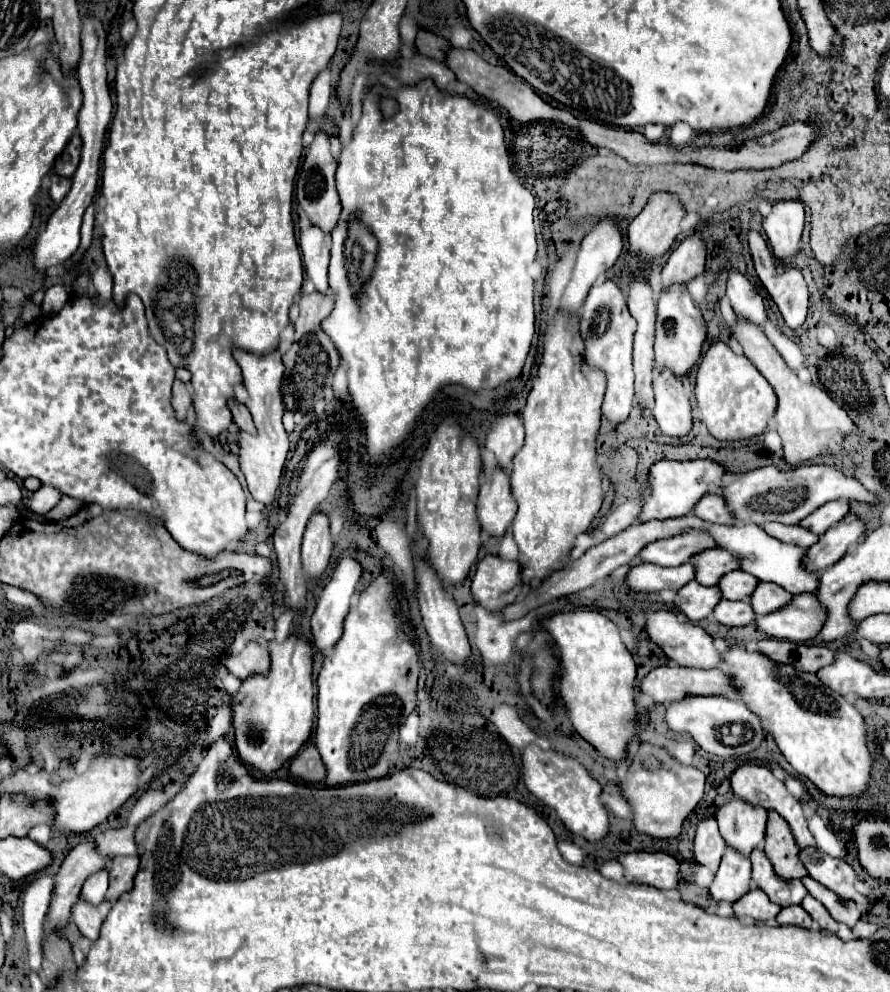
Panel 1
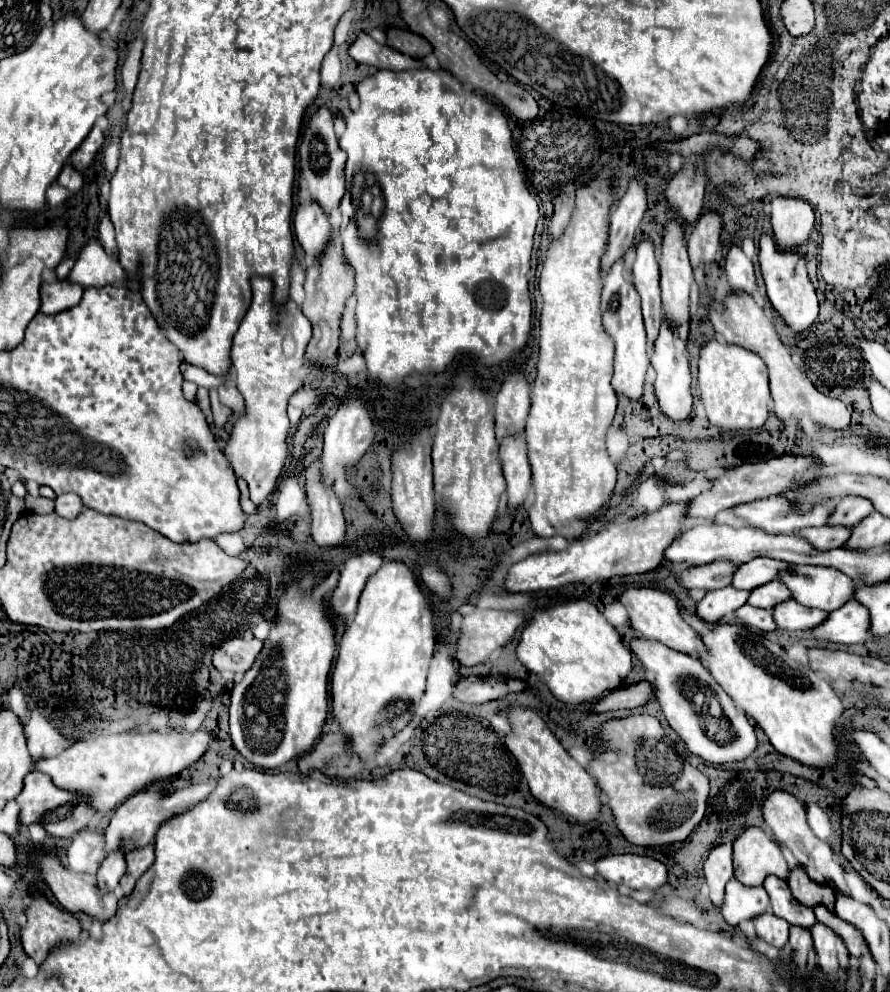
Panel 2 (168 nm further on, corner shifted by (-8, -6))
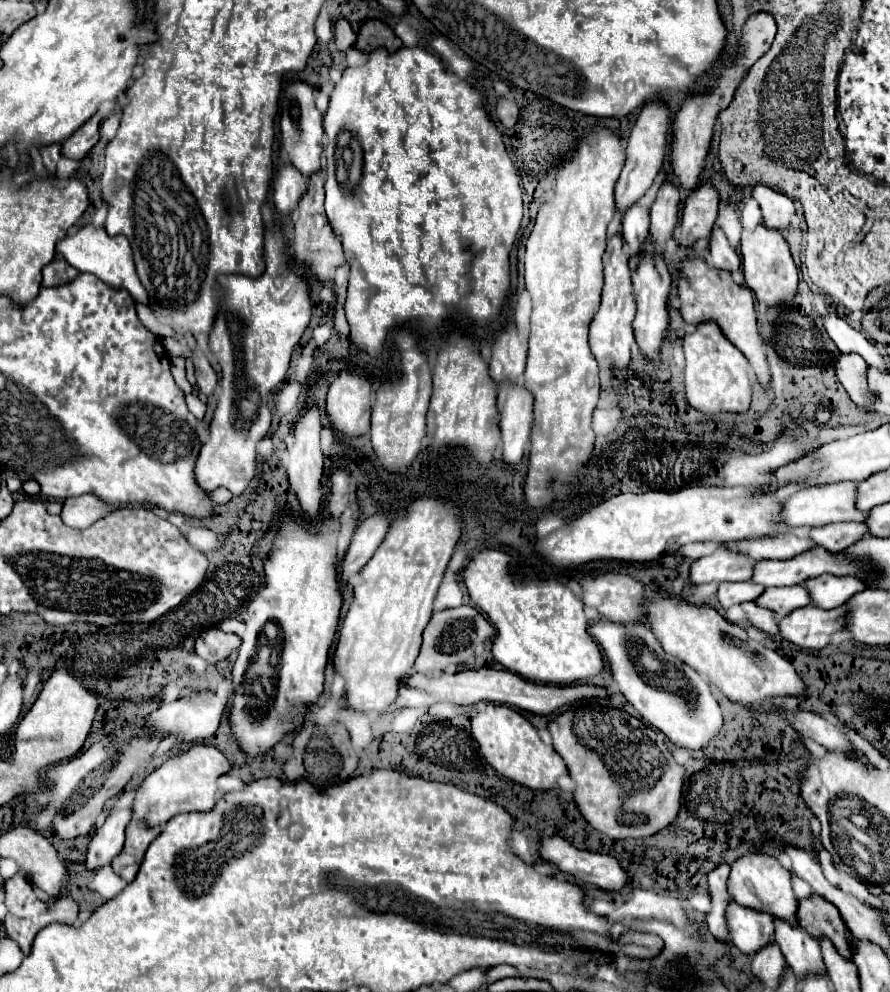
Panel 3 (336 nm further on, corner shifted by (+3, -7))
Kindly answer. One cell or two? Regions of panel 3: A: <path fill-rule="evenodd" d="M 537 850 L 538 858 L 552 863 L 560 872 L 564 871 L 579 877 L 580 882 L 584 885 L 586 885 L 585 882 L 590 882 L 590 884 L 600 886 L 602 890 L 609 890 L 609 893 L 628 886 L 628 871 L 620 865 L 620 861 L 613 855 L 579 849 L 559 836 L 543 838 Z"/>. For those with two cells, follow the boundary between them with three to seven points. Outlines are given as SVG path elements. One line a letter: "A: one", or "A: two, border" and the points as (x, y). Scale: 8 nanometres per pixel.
A: one

